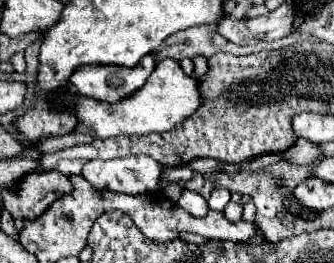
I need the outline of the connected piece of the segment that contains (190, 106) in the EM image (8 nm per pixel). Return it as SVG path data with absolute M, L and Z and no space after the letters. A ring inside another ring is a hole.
M162 60L158 62L156 70L152 76L146 80L144 88L128 96L126 100L118 104L102 104L98 100L86 100L78 92L64 92L58 98L66 106L70 106L76 114L80 124L90 128L96 138L112 138L112 136L122 136L122 134L152 134L152 132L168 132L176 128L182 120L192 116L200 104L202 104L202 94L198 88L198 80L184 74L180 64L176 60Z

